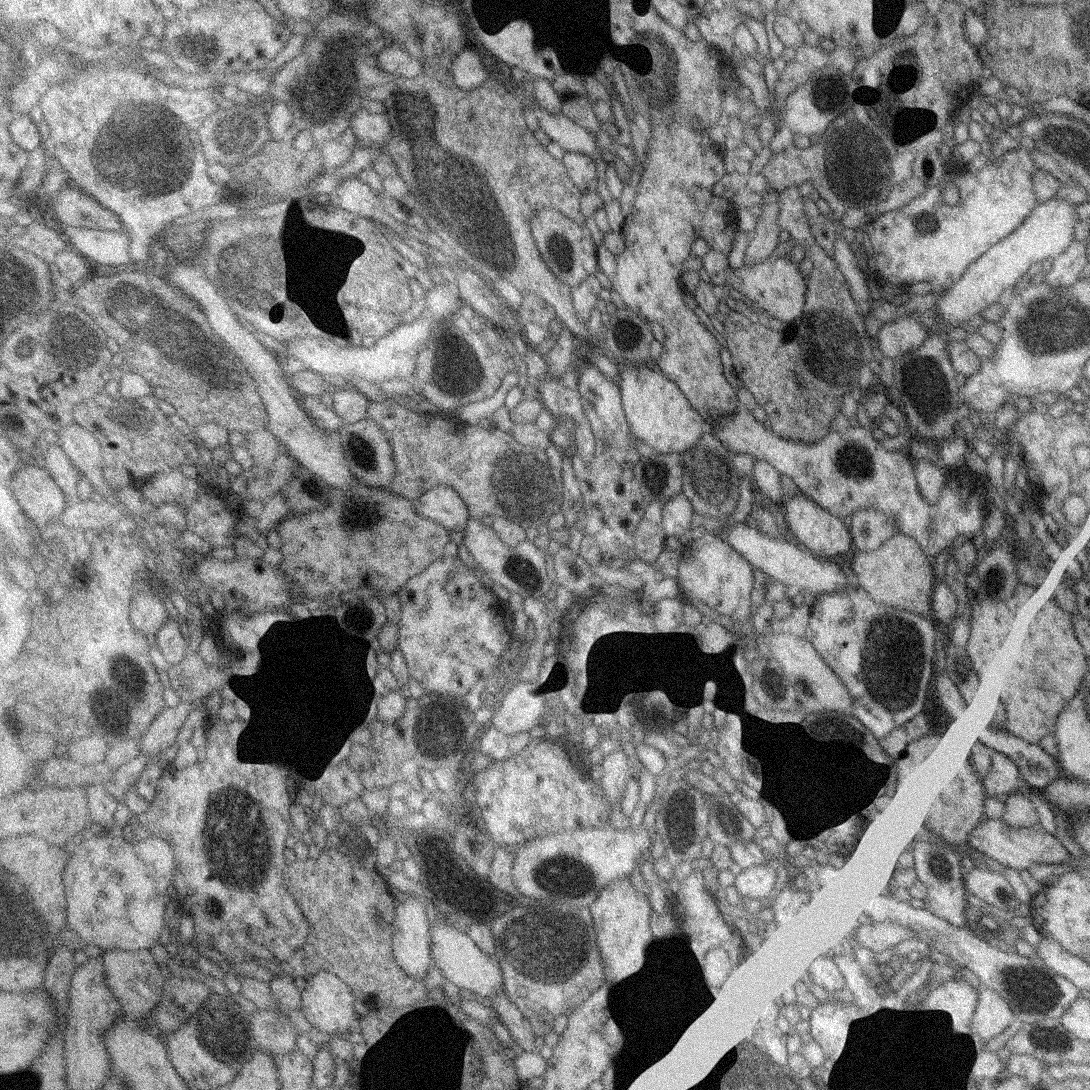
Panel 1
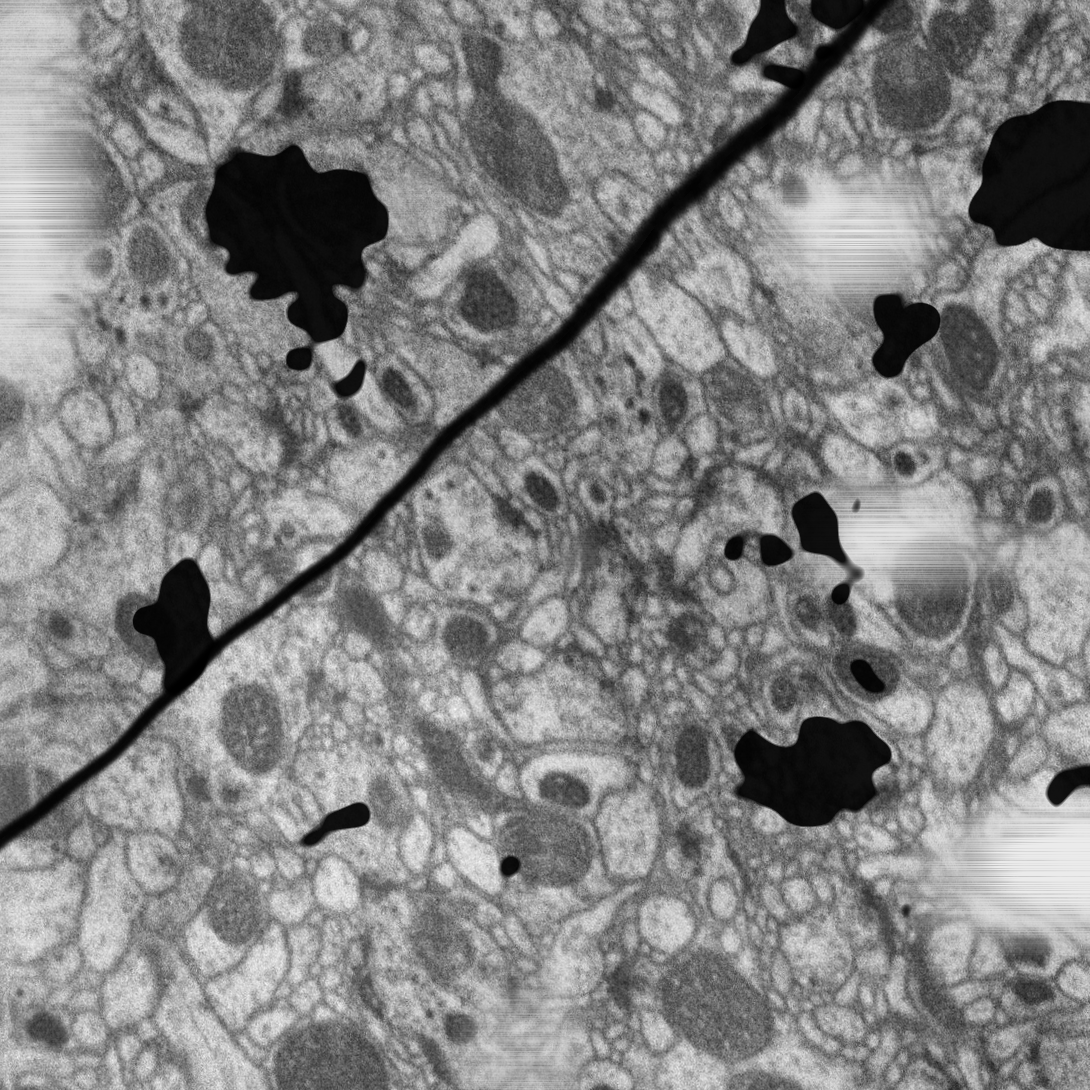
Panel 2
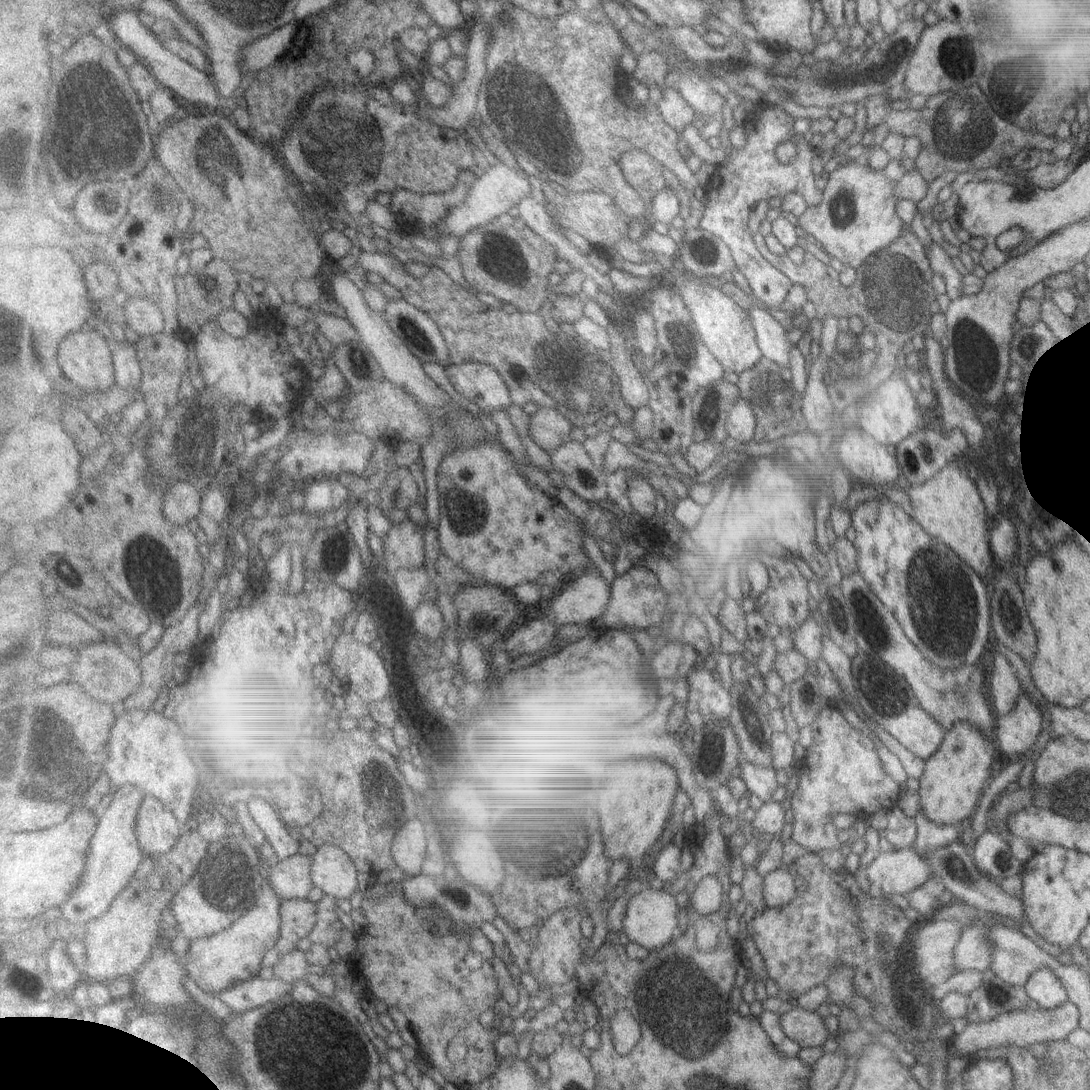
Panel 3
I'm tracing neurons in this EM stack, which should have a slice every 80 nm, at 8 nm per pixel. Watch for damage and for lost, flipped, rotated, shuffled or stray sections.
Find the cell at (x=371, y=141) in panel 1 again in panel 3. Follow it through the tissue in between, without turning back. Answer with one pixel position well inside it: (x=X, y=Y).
(x=445, y=12)

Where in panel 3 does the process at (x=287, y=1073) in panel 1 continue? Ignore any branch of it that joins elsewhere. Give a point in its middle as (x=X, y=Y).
(x=300, y=915)

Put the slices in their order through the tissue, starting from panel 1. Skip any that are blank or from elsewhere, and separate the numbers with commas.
1, 2, 3

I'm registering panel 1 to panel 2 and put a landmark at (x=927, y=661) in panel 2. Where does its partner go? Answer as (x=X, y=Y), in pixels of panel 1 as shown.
(x=894, y=728)

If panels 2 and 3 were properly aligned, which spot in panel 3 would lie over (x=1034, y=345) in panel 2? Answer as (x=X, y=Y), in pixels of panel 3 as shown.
(x=1033, y=346)

